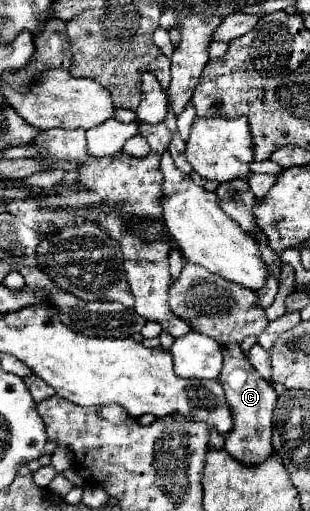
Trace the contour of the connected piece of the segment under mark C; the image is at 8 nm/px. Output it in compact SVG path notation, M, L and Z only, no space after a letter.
M236 343L224 345L224 357L226 357L226 361L224 361L224 369L220 373L220 383L224 387L228 405L234 415L234 429L226 437L224 449L234 459L238 459L246 465L256 465L256 463L266 461L274 451L272 449L272 409L278 401L278 395L276 395L274 387L256 373L256 369L248 361L248 357L242 353L240 345L236 345Z

